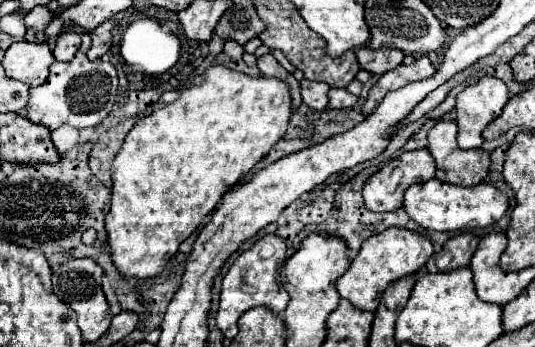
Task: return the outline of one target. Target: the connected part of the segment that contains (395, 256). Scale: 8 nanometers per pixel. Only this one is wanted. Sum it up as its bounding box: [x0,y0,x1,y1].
[335,227,433,311]

